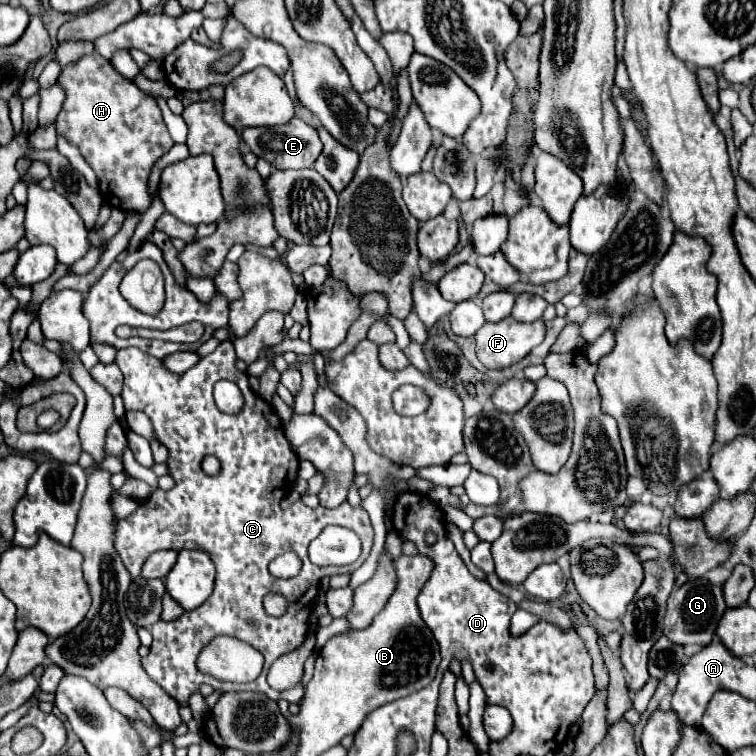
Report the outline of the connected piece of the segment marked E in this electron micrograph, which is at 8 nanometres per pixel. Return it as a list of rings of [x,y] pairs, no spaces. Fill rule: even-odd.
[[[293,117],[291,123],[287,125],[277,125],[277,127],[263,127],[263,129],[243,129],[243,141],[251,147],[251,151],[269,161],[273,169],[305,169],[313,167],[315,159],[319,157],[323,143],[317,135],[317,131],[307,125],[305,121]]]

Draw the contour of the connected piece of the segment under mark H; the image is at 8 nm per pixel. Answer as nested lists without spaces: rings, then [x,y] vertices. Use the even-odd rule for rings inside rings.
[[[97,53],[65,67],[59,75],[59,85],[65,89],[67,99],[57,117],[57,133],[63,133],[81,149],[81,155],[99,179],[103,199],[111,207],[127,213],[145,213],[153,203],[149,195],[149,173],[155,161],[173,145],[155,99],[117,73]]]

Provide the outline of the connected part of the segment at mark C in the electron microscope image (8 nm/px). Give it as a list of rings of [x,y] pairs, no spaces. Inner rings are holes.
[[[231,341],[219,343],[219,347],[211,355],[203,357],[183,375],[167,371],[159,363],[159,359],[135,347],[119,349],[115,363],[125,377],[121,391],[125,409],[143,411],[149,415],[159,443],[169,449],[169,475],[175,481],[173,489],[155,491],[147,501],[139,503],[139,509],[131,517],[117,521],[115,549],[121,555],[131,577],[139,577],[147,557],[161,549],[201,549],[209,553],[211,561],[217,567],[215,591],[201,607],[197,607],[195,611],[185,611],[175,621],[159,621],[151,627],[153,645],[149,649],[149,655],[141,659],[143,669],[181,705],[187,705],[189,695],[195,693],[201,683],[209,683],[219,691],[261,691],[275,701],[287,699],[289,703],[299,703],[303,697],[303,687],[297,685],[289,691],[275,691],[267,685],[267,671],[275,659],[289,651],[295,651],[305,641],[311,615],[305,611],[317,597],[321,577],[353,573],[367,559],[373,547],[373,527],[367,511],[363,507],[353,509],[349,503],[343,503],[339,509],[323,509],[321,519],[313,519],[313,509],[279,507],[279,501],[285,497],[285,493],[289,493],[289,487],[295,485],[299,459],[295,457],[295,453],[291,453],[287,439],[283,437],[283,429],[279,427],[281,421],[273,407],[249,389],[247,375],[235,367],[235,349]],[[219,379],[229,379],[237,383],[237,387],[241,387],[241,393],[245,397],[245,407],[241,413],[221,413],[213,403],[213,385]],[[207,455],[215,455],[221,461],[221,473],[215,477],[203,475],[201,471],[201,461]],[[327,525],[347,527],[361,539],[363,551],[353,565],[327,569],[317,567],[309,561],[307,547],[313,537],[317,537]],[[285,551],[293,551],[303,561],[299,577],[279,579],[269,573],[269,563]],[[267,593],[279,593],[287,597],[287,615],[275,619],[265,613],[263,597]],[[217,635],[237,637],[261,651],[261,655],[265,657],[265,667],[253,683],[225,683],[195,669],[197,655]]]

